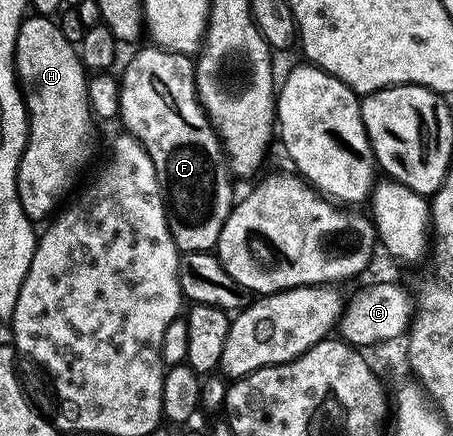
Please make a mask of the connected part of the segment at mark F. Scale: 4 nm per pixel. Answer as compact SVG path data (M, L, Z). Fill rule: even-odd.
M145 45L145 48L130 61L125 67L125 72L120 72L119 82L121 85L121 113L119 123L122 123L124 130L128 134L133 135L143 145L143 149L147 149L147 153L151 157L151 165L155 165L155 173L157 180L161 186L161 193L165 197L165 205L167 214L170 218L169 232L175 241L178 252L188 253L191 251L208 251L212 252L219 241L219 233L223 233L223 225L227 221L229 212L233 209L235 196L233 196L233 183L228 162L225 157L225 148L221 146L221 139L217 135L217 131L209 123L209 118L205 115L205 110L201 108L201 102L197 96L197 72L195 63L190 56L180 55L174 51L165 51L161 47Z

